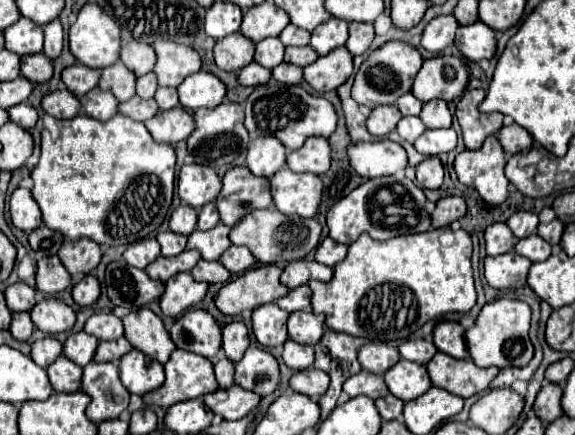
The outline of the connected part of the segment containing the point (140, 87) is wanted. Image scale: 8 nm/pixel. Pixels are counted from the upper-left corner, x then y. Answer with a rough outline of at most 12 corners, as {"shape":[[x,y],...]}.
{"shape":[[155,73],[137,79],[137,95],[153,99],[159,83]]}

